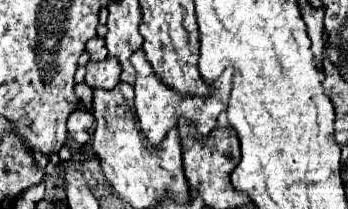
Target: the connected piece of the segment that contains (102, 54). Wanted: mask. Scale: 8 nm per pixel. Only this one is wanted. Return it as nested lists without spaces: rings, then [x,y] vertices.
[[[103,37],[89,39],[89,41],[85,43],[85,51],[91,55],[91,61],[103,61],[103,59],[107,57],[107,49],[105,49]]]

